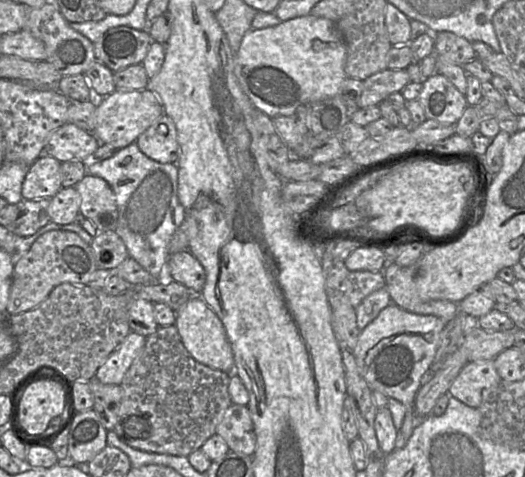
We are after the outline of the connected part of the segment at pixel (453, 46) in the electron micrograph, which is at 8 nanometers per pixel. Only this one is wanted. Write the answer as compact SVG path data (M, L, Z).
M436 32L434 40L434 53L437 54L438 60L463 66L477 58L472 43L454 33Z

